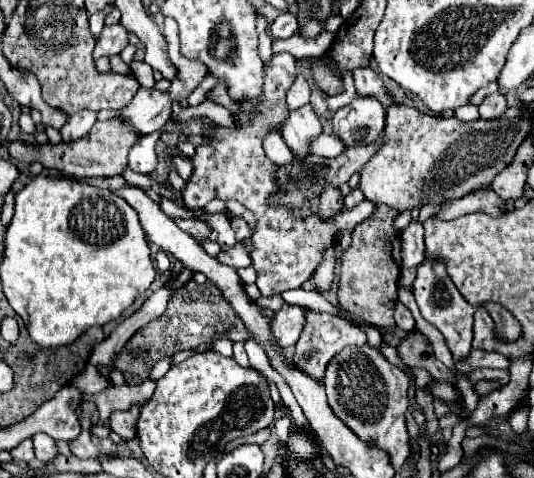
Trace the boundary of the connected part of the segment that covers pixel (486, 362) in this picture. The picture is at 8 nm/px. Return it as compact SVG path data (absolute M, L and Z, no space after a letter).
M497 352L491 354L471 354L469 366L459 366L459 370L471 372L473 368L507 368L509 360Z

